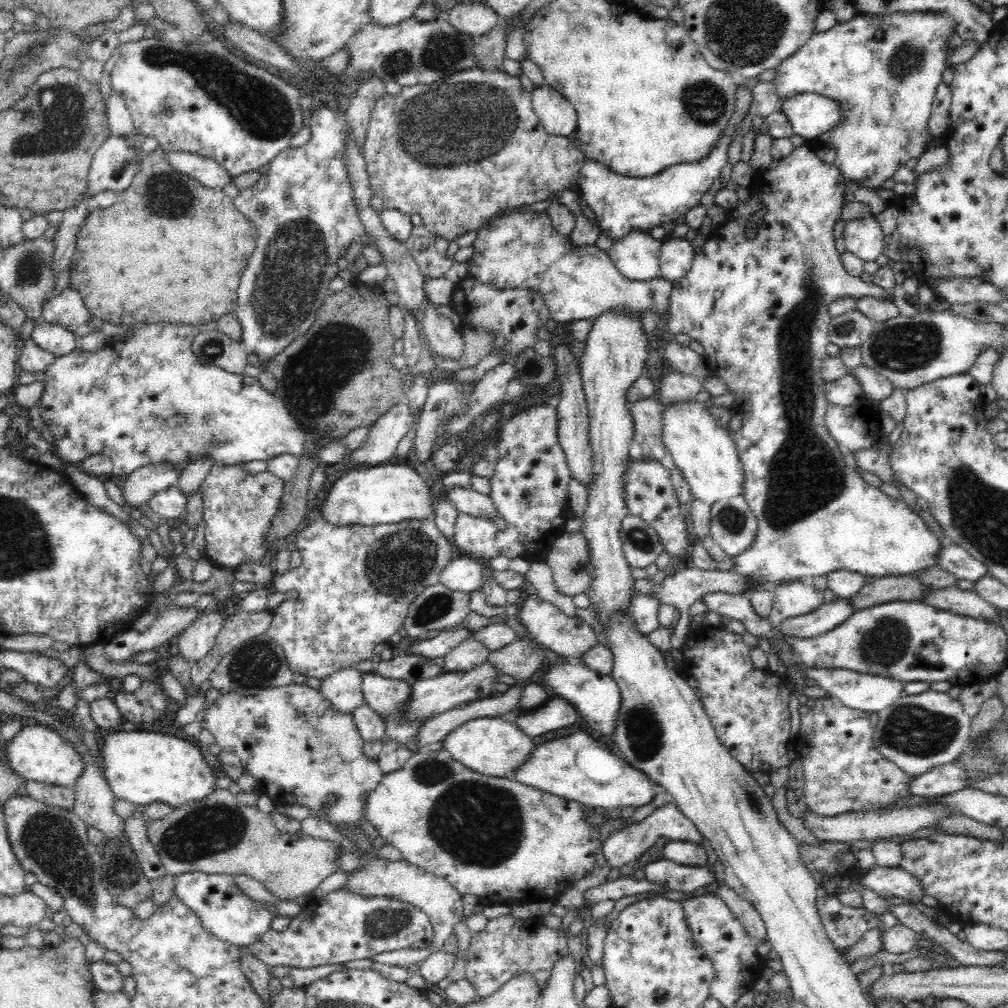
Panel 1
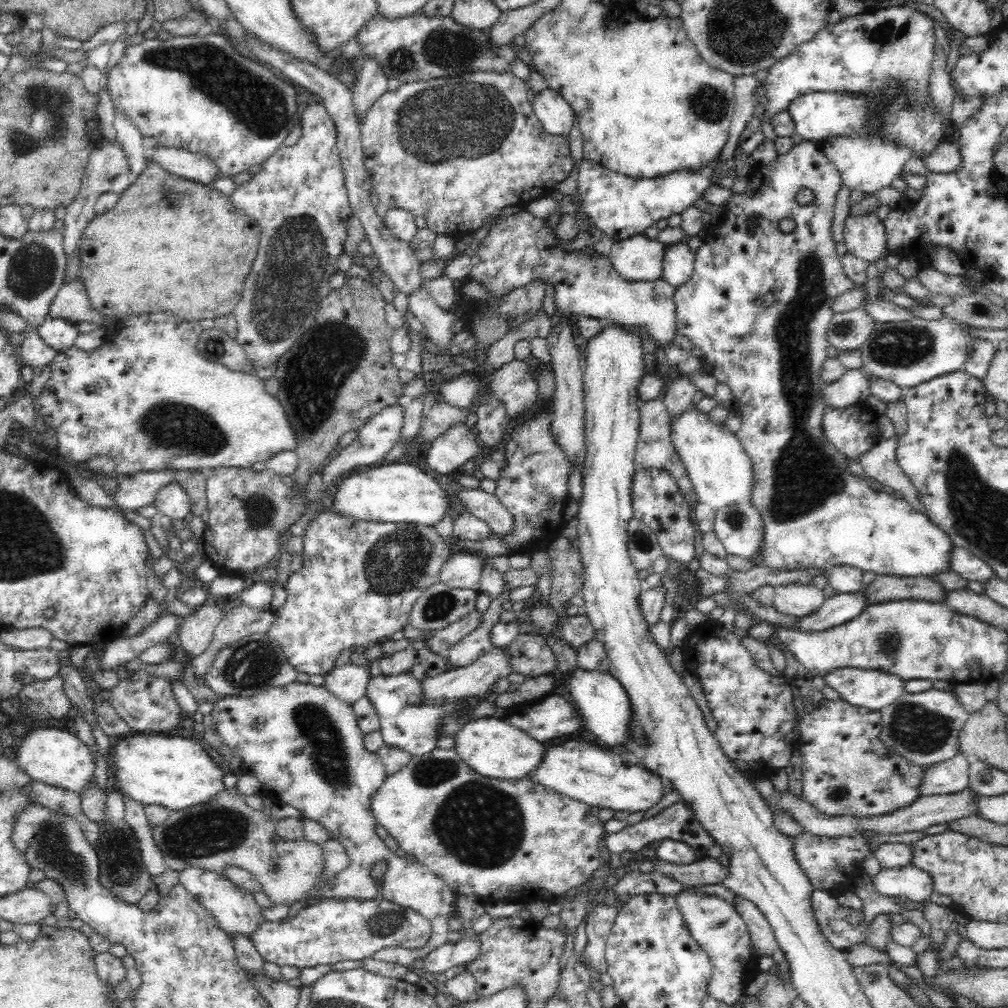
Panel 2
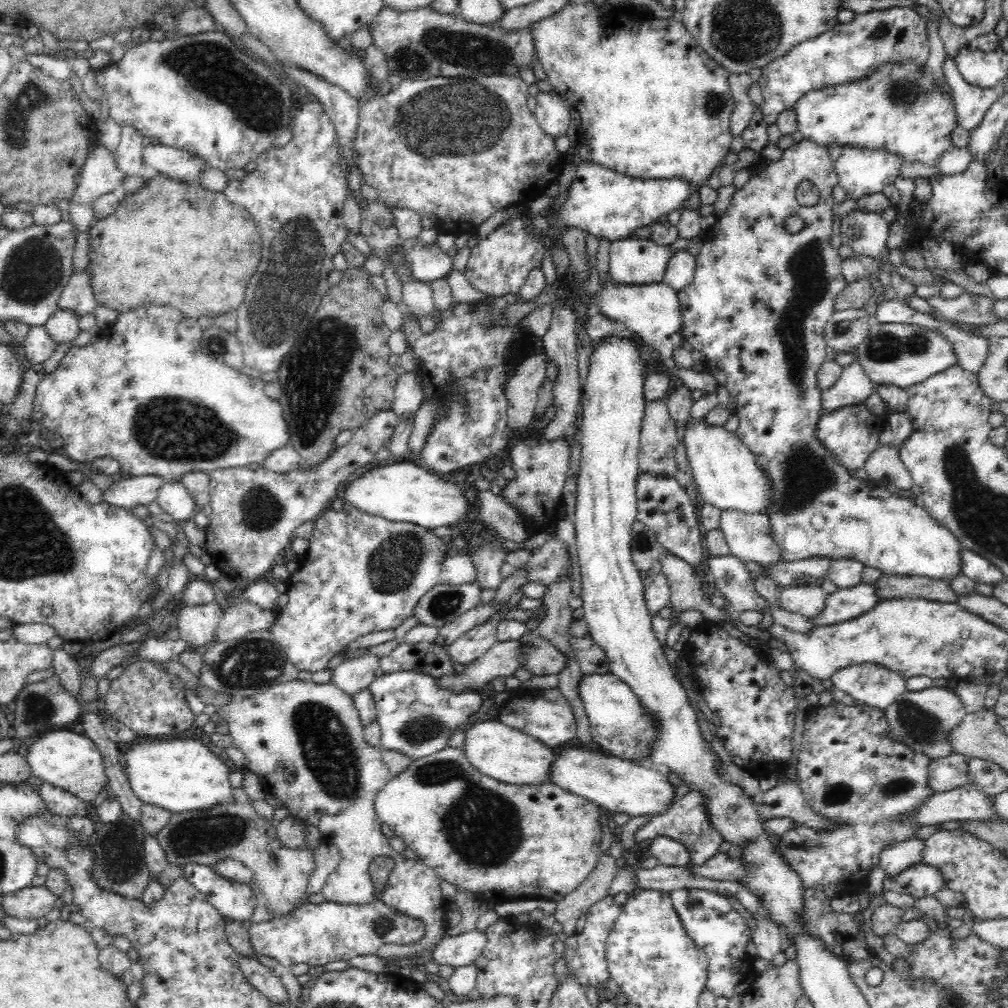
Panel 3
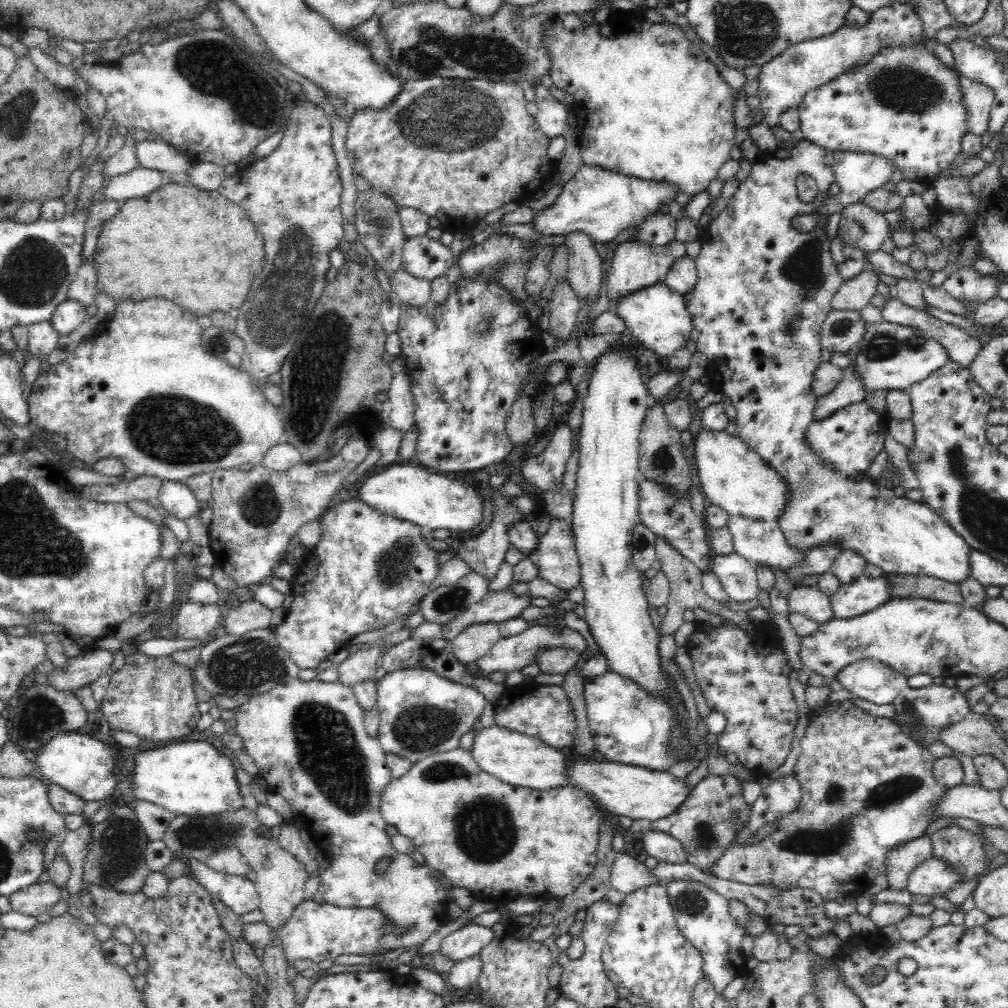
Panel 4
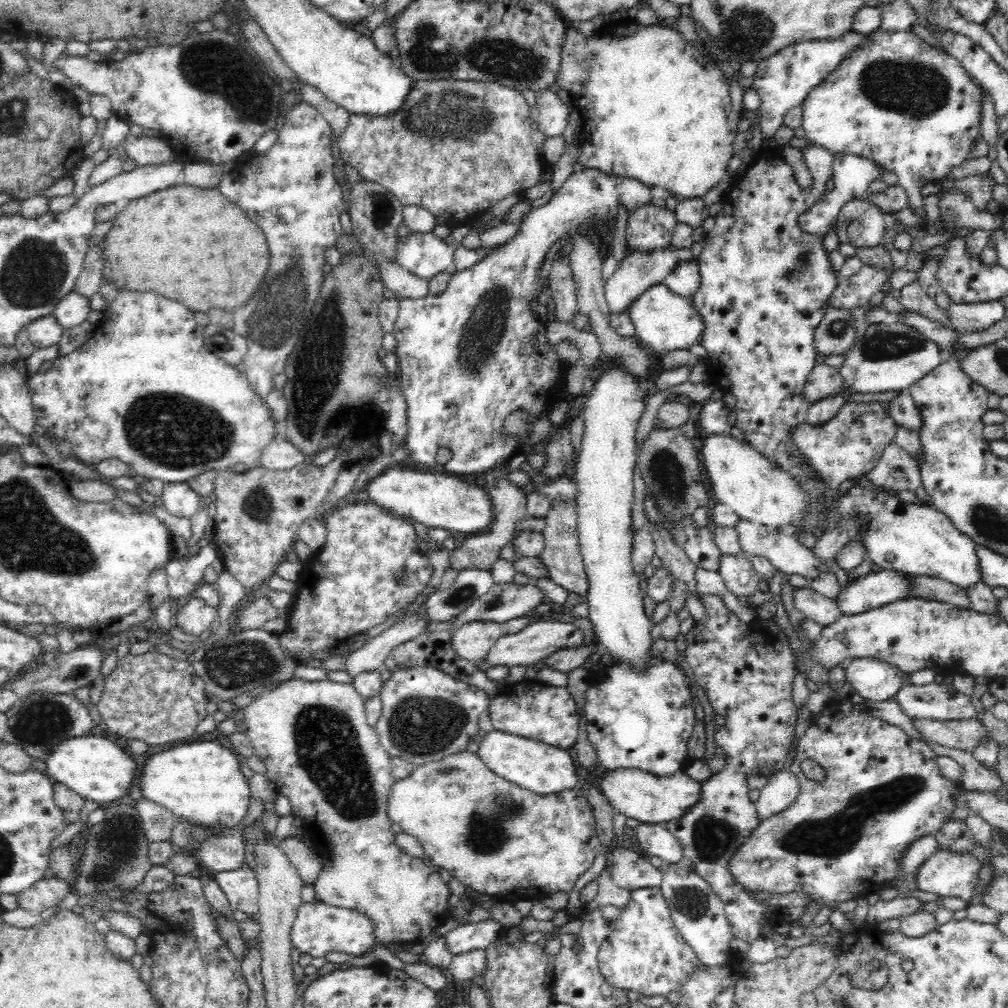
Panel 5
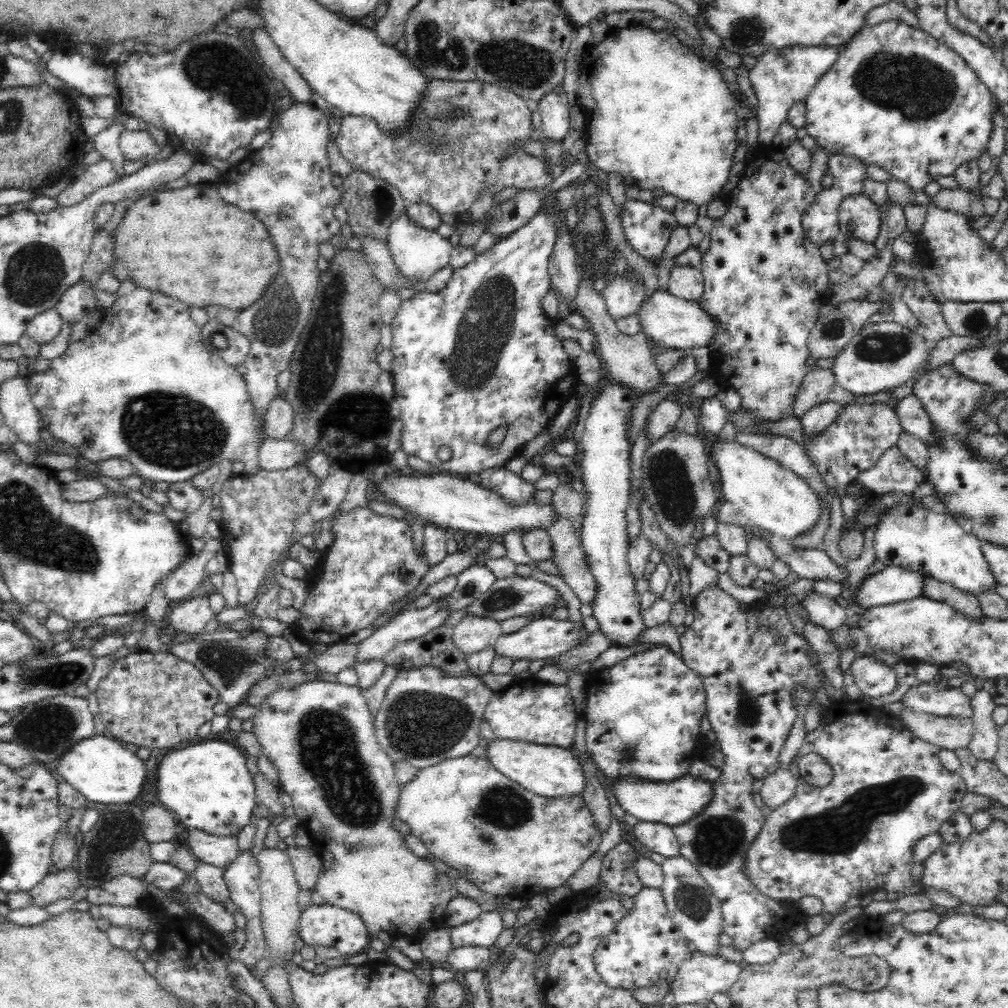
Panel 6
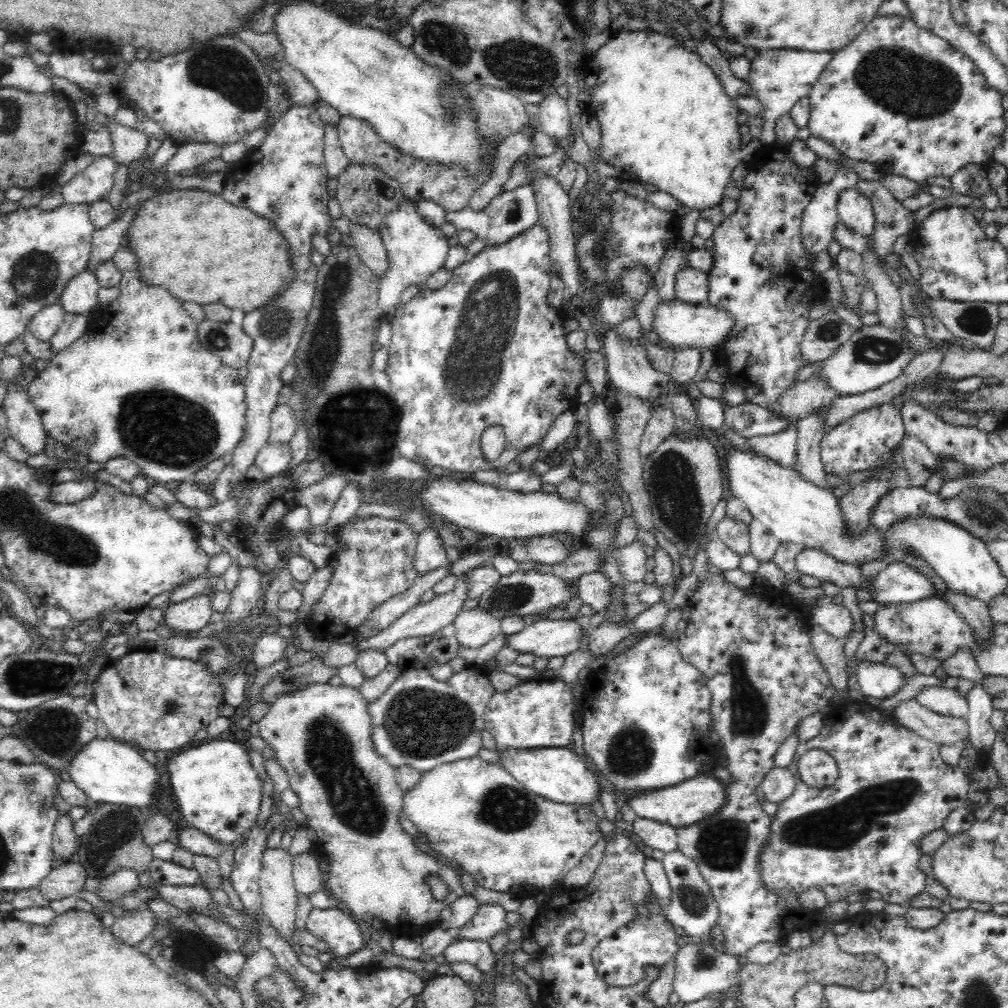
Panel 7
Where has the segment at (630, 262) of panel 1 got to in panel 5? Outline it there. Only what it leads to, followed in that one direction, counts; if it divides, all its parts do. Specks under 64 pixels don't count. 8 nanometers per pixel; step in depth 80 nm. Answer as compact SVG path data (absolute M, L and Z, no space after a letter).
M664 246L654 251L635 250L627 247L621 261L613 274L604 284L605 301L612 313L626 313L629 305L636 297L644 293L650 286L662 283L666 275L680 262L694 260L689 248L678 248L677 246Z

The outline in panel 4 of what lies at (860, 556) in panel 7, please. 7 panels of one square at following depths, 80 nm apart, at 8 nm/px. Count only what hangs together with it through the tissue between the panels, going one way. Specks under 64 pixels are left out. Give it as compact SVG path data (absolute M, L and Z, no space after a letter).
M702 426L692 439L700 490L710 504L719 506L728 514L752 520L776 521L784 508L786 483L774 469L764 463L736 434L730 435L725 430L708 430Z

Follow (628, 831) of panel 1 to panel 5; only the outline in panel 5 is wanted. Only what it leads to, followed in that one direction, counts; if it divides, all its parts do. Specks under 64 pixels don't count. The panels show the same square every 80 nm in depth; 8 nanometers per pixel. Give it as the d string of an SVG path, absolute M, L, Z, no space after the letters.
M708 594L701 596L701 602L706 608L707 616L696 622L685 636L688 671L696 680L696 684L704 690L710 702L713 714L726 716L725 726L714 733L715 743L719 752L728 754L726 766L721 772L713 774L701 782L700 799L679 820L662 823L665 829L680 842L684 850L684 862L692 863L695 873L701 876L724 901L726 915L732 927L732 934L744 942L751 943L760 937L760 928L770 924L773 928L785 918L771 912L766 905L756 903L744 887L730 877L726 864L740 849L740 846L751 836L757 827L755 804L750 801L746 776L756 775L767 778L776 772L784 770L786 757L791 751L796 712L798 708L792 700L792 683L796 666L794 654L788 645L788 637L778 627L774 619L759 619L756 617L750 624L742 621L728 611L722 599Z

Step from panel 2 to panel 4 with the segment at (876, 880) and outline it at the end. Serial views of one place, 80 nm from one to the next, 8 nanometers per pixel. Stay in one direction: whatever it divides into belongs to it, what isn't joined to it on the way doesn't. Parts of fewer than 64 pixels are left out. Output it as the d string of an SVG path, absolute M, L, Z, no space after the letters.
M931 858L908 872L904 890L912 895L937 896L948 892L956 884L960 884L960 875L954 873L944 861Z

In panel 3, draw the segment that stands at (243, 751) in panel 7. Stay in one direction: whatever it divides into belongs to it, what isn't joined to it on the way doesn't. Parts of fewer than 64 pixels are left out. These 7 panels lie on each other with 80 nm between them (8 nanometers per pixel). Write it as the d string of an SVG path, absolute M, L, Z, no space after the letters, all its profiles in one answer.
M200 738L170 742L137 739L120 745L120 752L131 790L143 804L152 804L179 814L211 808L217 803L232 803L235 800L229 782L228 766Z

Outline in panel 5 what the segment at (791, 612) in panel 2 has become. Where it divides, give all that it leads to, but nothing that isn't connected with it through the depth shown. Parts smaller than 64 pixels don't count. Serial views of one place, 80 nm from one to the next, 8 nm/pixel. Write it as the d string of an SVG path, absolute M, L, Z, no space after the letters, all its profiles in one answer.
M810 586L796 588L793 592L793 605L806 619L817 622L821 627L836 622L842 616L834 599L818 593Z

